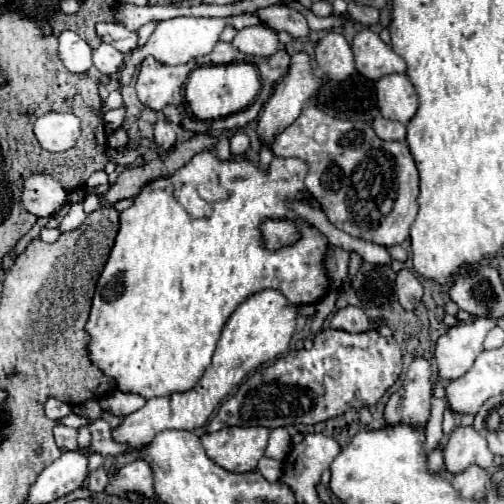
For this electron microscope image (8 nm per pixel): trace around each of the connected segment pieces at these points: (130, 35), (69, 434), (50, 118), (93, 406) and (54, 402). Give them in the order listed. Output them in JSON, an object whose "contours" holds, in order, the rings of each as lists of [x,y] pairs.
{"contours":[[[[96,23],[96,33],[104,43],[110,43],[122,53],[130,53],[138,47],[138,33],[126,29],[120,23]]],[[[58,423],[58,425],[54,427],[54,441],[56,441],[56,445],[58,445],[62,451],[70,451],[70,449],[78,447],[76,437],[78,437],[78,431],[76,431],[76,429],[70,429],[70,427],[62,425],[62,423]]],[[[48,113],[38,117],[38,133],[46,135],[47,149],[50,152],[66,151],[72,148],[81,134],[80,121],[70,113]]],[[[84,403],[84,405],[76,405],[74,407],[74,413],[86,415],[86,417],[92,417],[92,419],[98,419],[98,417],[102,417],[104,409],[98,403]]],[[[48,399],[46,405],[44,405],[44,411],[46,411],[46,417],[54,419],[54,421],[60,421],[62,417],[70,415],[72,413],[72,407],[60,399]]]]}

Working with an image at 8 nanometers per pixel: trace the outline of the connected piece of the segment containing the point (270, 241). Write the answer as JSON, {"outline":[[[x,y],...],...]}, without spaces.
{"outline":[[[264,221],[262,235],[264,235],[264,245],[270,249],[278,249],[298,239],[296,225],[290,221]]]}

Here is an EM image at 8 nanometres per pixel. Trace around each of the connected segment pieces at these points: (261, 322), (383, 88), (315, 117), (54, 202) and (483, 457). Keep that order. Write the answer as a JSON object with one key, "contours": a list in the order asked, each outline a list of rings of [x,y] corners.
{"contours":[[[[274,289],[260,291],[248,301],[244,301],[226,321],[222,335],[218,339],[214,359],[200,377],[200,381],[184,391],[184,393],[172,393],[168,397],[154,397],[150,399],[142,409],[136,413],[130,413],[124,417],[124,421],[114,429],[116,441],[130,443],[136,451],[144,445],[148,445],[156,433],[166,429],[202,429],[212,411],[218,407],[218,403],[234,389],[238,387],[250,373],[254,373],[260,365],[276,359],[280,353],[284,353],[290,345],[294,327],[296,327],[296,315],[298,309],[286,301],[286,297]]],[[[386,75],[376,83],[376,99],[386,119],[408,123],[418,109],[418,95],[408,75]]],[[[308,105],[302,109],[300,117],[282,133],[278,133],[272,141],[272,153],[278,157],[298,157],[304,159],[310,167],[306,177],[306,189],[320,203],[328,221],[348,233],[350,237],[364,239],[382,247],[402,245],[408,239],[410,225],[418,213],[418,193],[420,193],[420,177],[414,163],[414,157],[404,141],[382,141],[374,133],[368,123],[342,121],[326,115],[316,105]]],[[[36,173],[24,179],[22,203],[28,213],[34,217],[52,217],[56,207],[64,205],[66,191],[62,185],[46,173]]],[[[456,427],[444,445],[444,463],[450,473],[460,473],[470,465],[490,467],[494,453],[486,439],[474,431],[474,427]]]]}

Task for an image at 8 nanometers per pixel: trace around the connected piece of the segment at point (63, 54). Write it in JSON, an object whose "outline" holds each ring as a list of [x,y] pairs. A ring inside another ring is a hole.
{"outline":[[[64,31],[58,43],[58,55],[70,73],[86,73],[92,67],[92,49],[74,31]]]}

